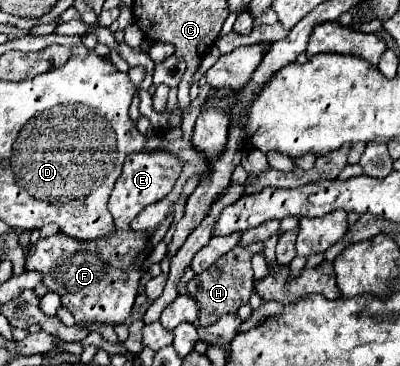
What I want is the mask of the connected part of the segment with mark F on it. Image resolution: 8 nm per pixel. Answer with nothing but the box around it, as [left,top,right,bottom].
[26,230,150,326]

